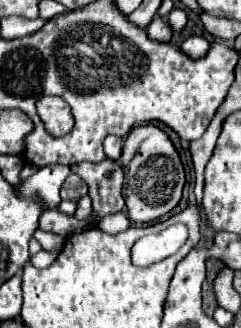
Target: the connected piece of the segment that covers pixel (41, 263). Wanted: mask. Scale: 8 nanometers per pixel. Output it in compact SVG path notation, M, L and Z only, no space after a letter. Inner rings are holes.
M41 250L32 258L32 262L36 268L42 269L51 265L56 258L57 255Z

